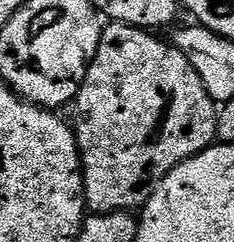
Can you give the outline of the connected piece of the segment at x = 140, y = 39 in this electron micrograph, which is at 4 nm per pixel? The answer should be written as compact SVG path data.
M109 22L101 30L98 49L94 53L92 64L89 65L86 77L82 81L82 89L76 95L74 106L71 108L71 111L73 111L70 126L76 133L76 144L80 150L80 169L84 172L84 201L87 210L97 215L109 215L115 211L132 213L143 208L148 201L150 188L153 185L159 183L179 163L185 163L192 155L205 151L207 147L213 146L217 142L216 117L218 105L212 100L210 93L206 93L206 85L202 85L202 77L198 77L194 65L190 65L190 61L181 51L176 50L175 46L169 44L167 47L162 40L155 39L152 35L155 34L151 30L131 23Z

